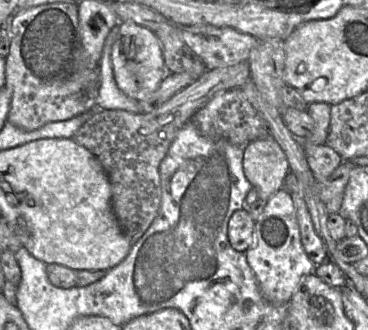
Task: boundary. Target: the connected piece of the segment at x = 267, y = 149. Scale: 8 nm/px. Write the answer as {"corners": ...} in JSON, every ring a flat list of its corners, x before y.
{"corners":[[272,137,248,143,242,162,245,177,263,201,283,188,290,171,284,152]]}

